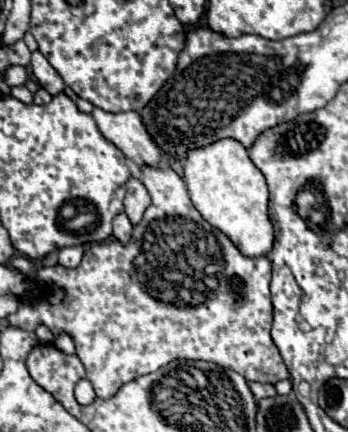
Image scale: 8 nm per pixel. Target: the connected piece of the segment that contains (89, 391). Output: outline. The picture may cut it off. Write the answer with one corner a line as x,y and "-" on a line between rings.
80,380
80,382
76,384
74,396
76,396
76,400
78,400
82,406
88,406
88,404
92,404
92,402
94,402
94,398
96,398
96,394
94,394
94,388
92,388
92,384
90,384
88,380

